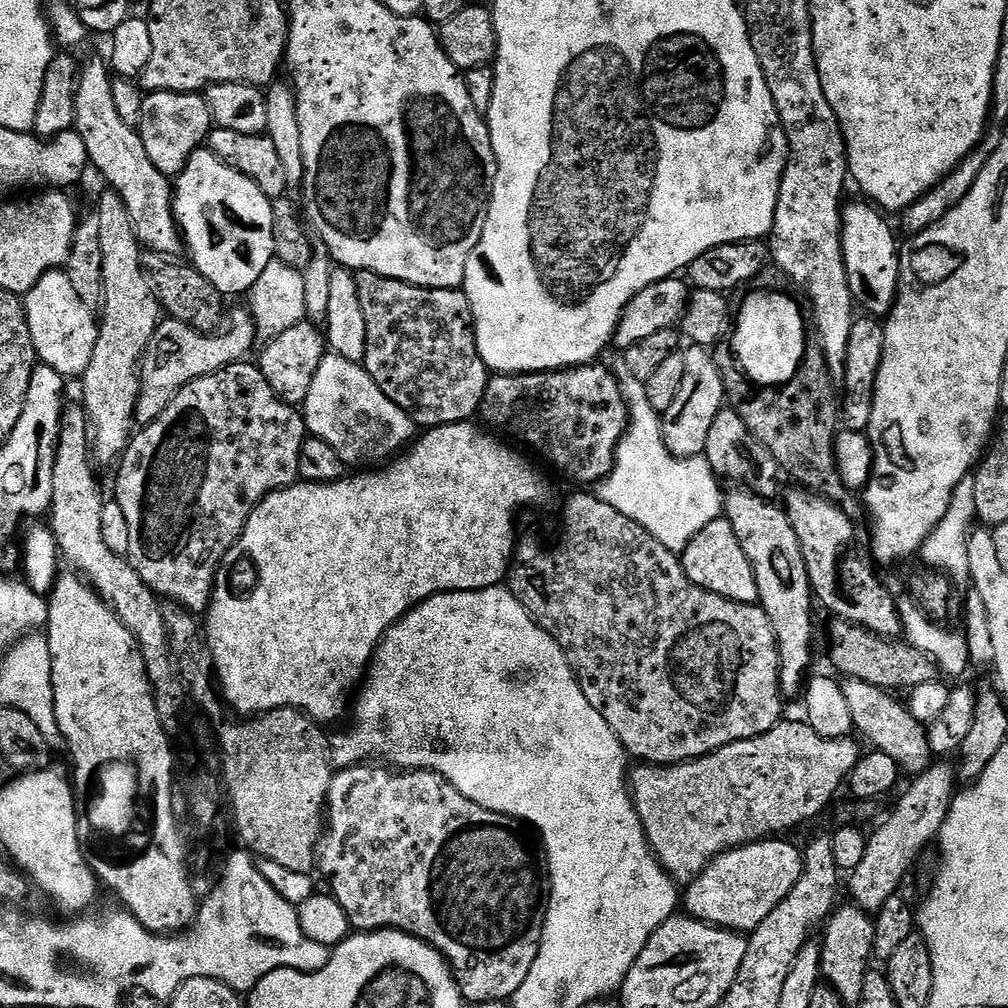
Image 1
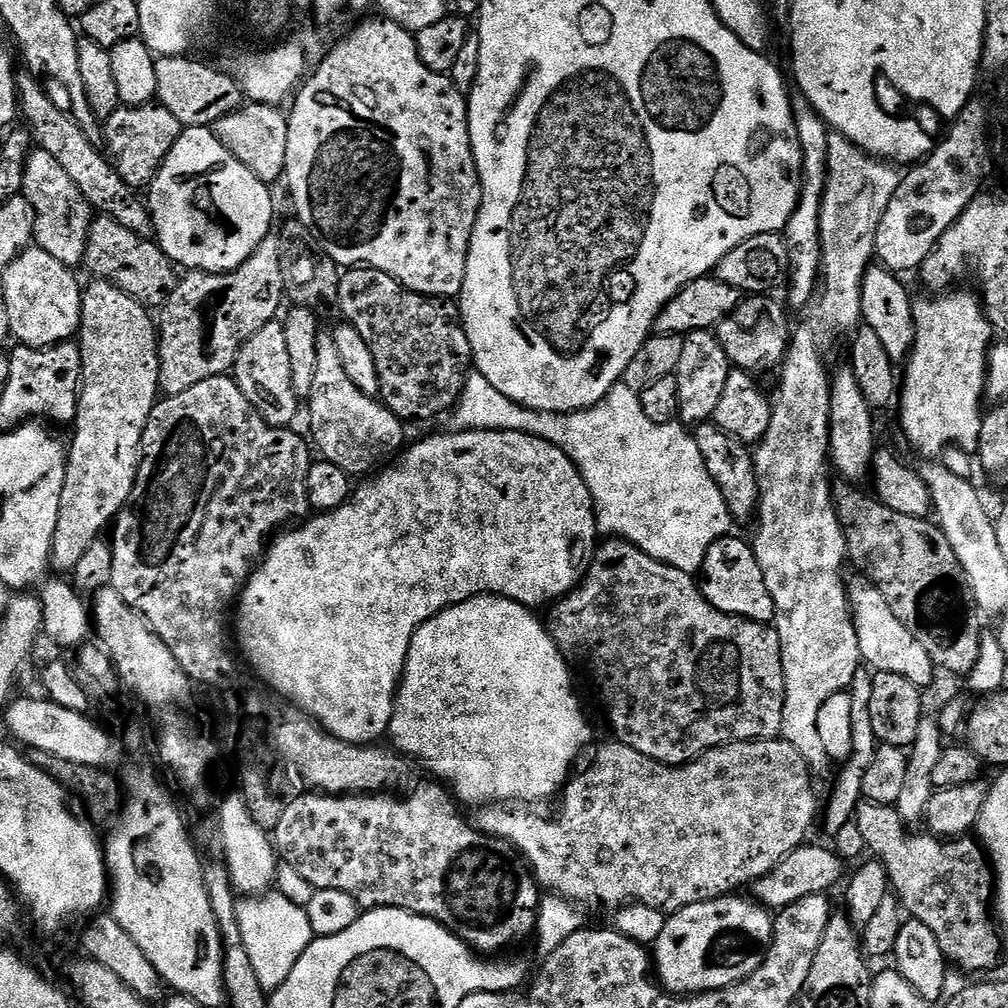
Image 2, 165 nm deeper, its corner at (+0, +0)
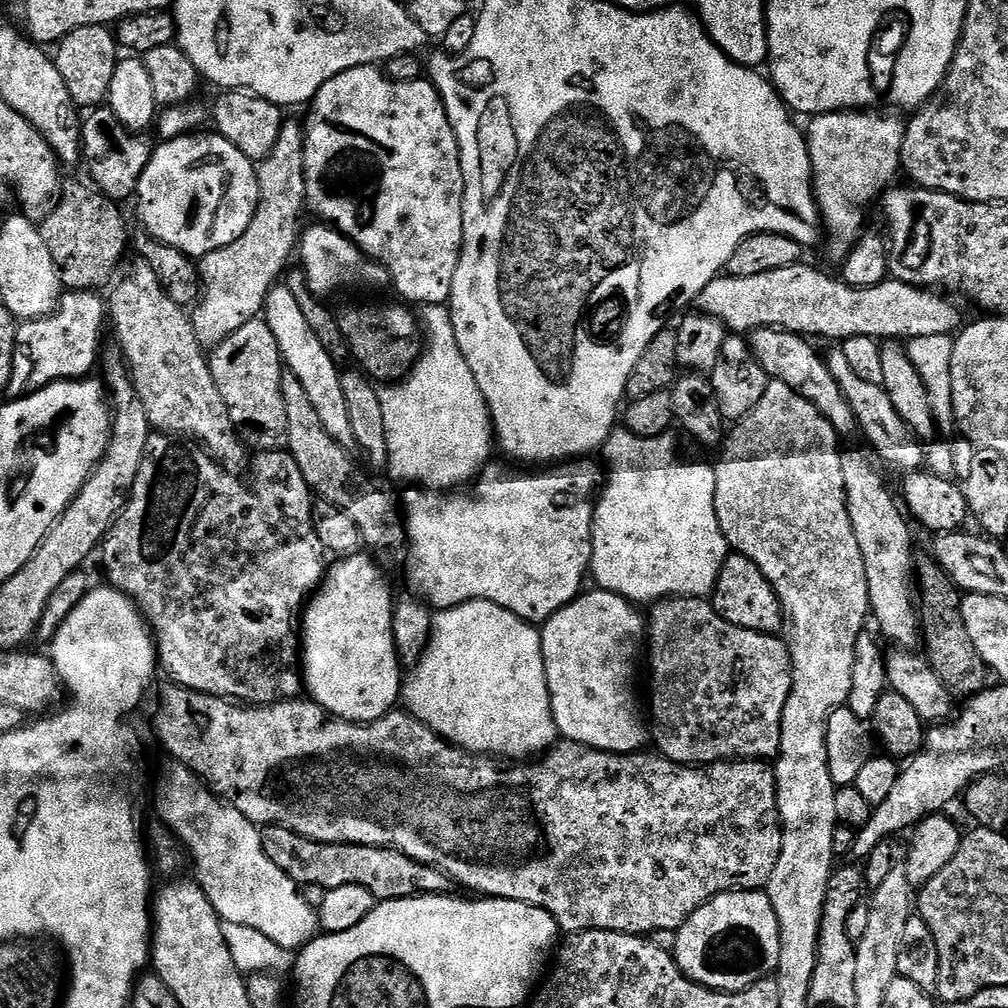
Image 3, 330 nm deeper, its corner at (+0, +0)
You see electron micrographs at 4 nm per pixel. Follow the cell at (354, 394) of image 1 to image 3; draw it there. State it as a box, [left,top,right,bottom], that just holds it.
[263,286,356,450]

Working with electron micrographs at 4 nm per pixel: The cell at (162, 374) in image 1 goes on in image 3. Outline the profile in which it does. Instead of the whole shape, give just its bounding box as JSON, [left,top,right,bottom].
[190,118,305,350]

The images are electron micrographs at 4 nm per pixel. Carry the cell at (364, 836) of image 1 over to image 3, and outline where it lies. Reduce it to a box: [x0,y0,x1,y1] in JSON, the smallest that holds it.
[260,824,450,901]

